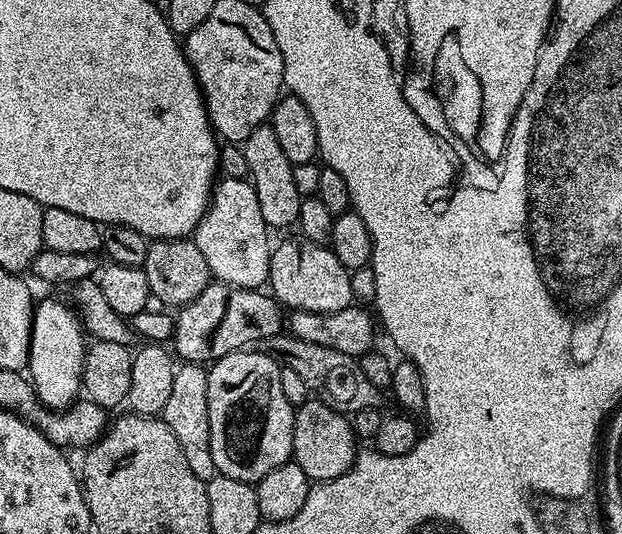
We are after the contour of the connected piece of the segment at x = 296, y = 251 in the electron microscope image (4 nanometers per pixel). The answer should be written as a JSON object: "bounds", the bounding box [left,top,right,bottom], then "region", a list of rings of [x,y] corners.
{"bounds":[267,235,353,312],"region":[[[295,235],[281,244],[277,243],[272,249],[267,282],[271,295],[285,309],[298,312],[333,312],[353,307],[350,290],[352,274],[348,268],[338,262],[328,244],[319,244],[305,240],[303,235]]]}

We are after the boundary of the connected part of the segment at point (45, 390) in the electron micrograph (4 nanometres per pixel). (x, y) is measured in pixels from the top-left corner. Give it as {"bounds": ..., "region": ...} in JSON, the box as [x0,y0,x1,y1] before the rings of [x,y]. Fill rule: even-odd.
{"bounds":[27,300,86,408],"region":[[[44,300],[35,305],[32,313],[32,337],[28,351],[27,375],[32,387],[46,408],[71,408],[82,392],[86,333],[84,325],[71,303]]]}

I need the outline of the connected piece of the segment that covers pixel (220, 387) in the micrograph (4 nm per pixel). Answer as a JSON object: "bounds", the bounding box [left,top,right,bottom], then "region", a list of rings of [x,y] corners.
{"bounds":[208,350,296,482],"region":[[[241,350],[226,354],[220,360],[215,361],[208,368],[208,405],[210,406],[210,454],[214,454],[214,466],[217,473],[221,476],[229,476],[230,478],[238,478],[249,482],[259,482],[266,474],[270,474],[270,470],[274,470],[278,466],[289,463],[292,455],[292,435],[294,434],[294,418],[296,413],[294,405],[286,402],[286,394],[282,394],[282,382],[280,381],[281,365],[278,363],[275,355],[269,354],[267,351],[254,352],[256,350]]]}

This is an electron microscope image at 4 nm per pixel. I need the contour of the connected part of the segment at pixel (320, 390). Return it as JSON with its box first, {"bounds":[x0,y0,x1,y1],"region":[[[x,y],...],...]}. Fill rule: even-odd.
{"bounds":[266,332,380,414],"region":[[[281,332],[279,335],[269,339],[266,342],[266,346],[269,351],[272,351],[281,360],[281,363],[285,367],[295,370],[301,375],[302,382],[306,384],[310,392],[314,392],[317,399],[323,401],[324,404],[330,406],[336,412],[341,414],[354,414],[358,410],[372,408],[377,405],[378,401],[376,400],[380,396],[379,389],[367,381],[355,357],[342,354],[341,351],[333,350],[330,347],[305,342],[302,339],[298,339],[297,336],[286,332]]]}

